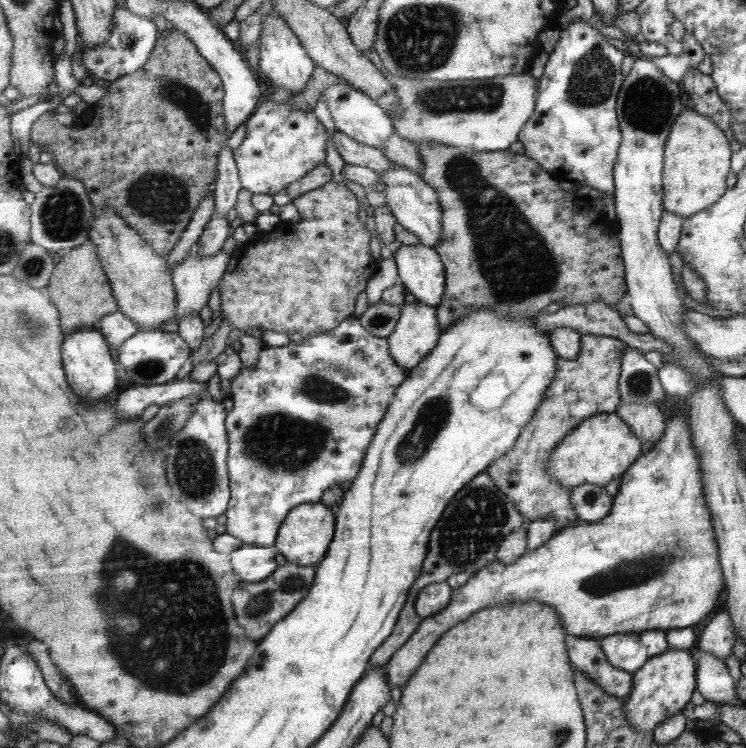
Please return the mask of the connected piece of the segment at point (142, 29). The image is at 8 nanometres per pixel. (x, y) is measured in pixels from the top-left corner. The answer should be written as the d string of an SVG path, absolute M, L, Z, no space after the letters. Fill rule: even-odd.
M115 8L113 23L111 23L111 36L95 47L85 47L81 52L86 75L111 83L123 75L131 74L140 67L144 67L155 46L155 40L159 37L158 33L151 19L135 15L125 8Z

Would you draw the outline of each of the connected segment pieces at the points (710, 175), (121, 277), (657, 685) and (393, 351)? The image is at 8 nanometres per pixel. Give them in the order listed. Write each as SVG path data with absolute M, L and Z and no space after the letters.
M689 107L670 128L662 164L662 209L682 220L713 205L723 195L729 174L729 142L709 118Z
M108 209L94 212L88 241L96 248L95 255L110 282L118 311L135 322L139 331L155 330L175 316L175 290L166 259L155 253L121 217Z
M671 649L648 658L631 673L632 692L624 700L624 716L634 732L652 732L659 722L681 713L683 706L691 700L695 686L695 660L687 649Z
M416 301L405 303L394 329L387 336L387 349L395 364L409 370L430 354L440 335L441 328L433 306Z

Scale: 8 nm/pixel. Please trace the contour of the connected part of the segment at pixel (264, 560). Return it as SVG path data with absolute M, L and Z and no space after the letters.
M241 544L228 556L231 567L242 582L257 583L269 578L278 567L275 564L275 553L274 546Z

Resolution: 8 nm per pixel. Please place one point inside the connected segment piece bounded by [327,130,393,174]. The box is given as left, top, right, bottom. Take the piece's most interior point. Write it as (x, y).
(352, 153)

